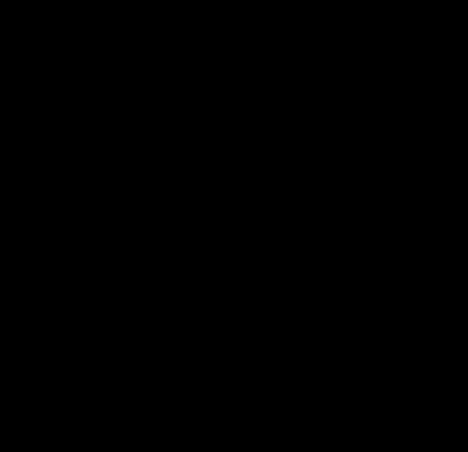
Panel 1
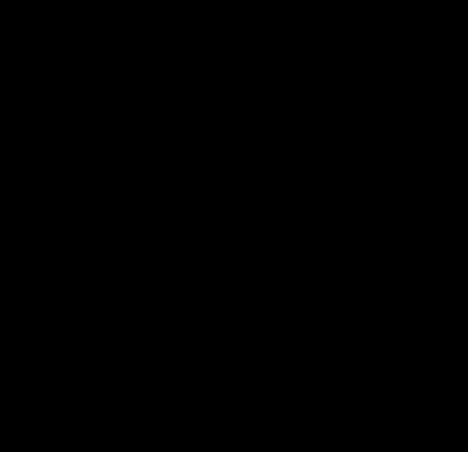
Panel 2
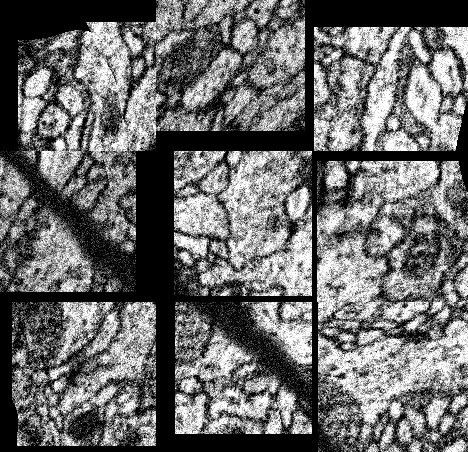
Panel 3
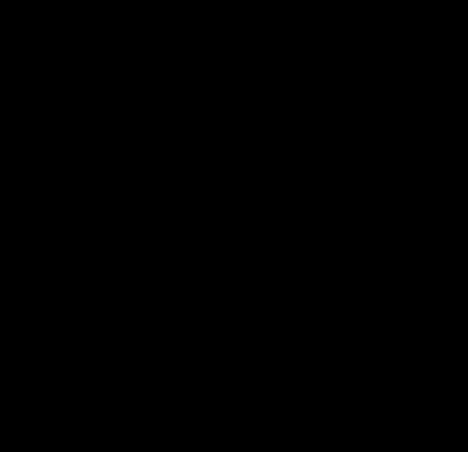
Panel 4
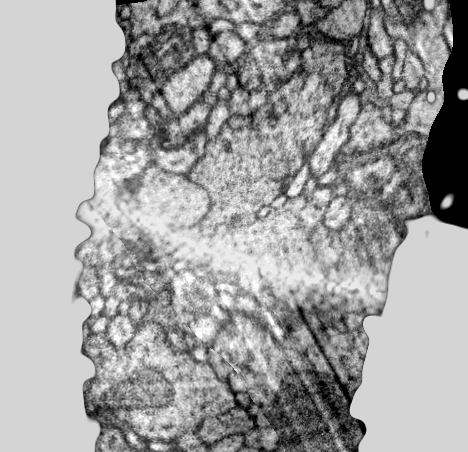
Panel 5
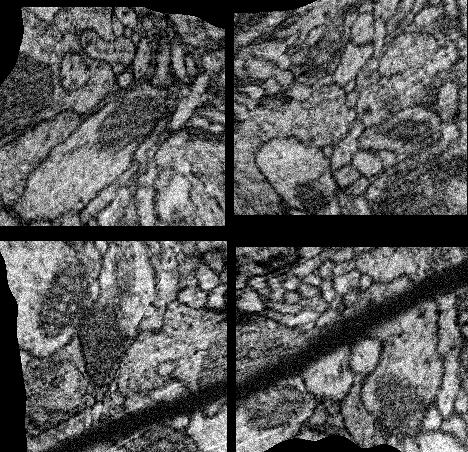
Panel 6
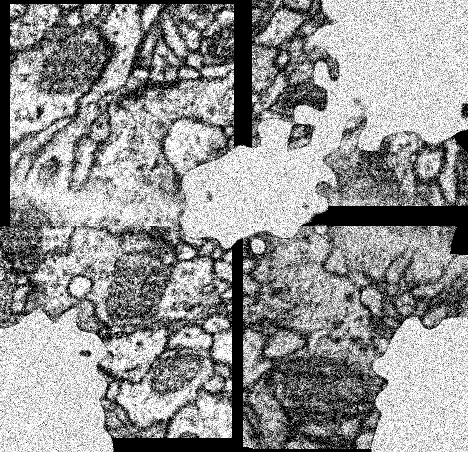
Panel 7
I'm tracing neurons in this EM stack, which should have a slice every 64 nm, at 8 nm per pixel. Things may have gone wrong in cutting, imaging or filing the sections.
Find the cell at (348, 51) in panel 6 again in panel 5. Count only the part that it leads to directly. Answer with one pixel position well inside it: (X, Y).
(184, 90)

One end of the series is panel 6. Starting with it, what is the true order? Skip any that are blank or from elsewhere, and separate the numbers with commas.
6, 7, 3, 5

